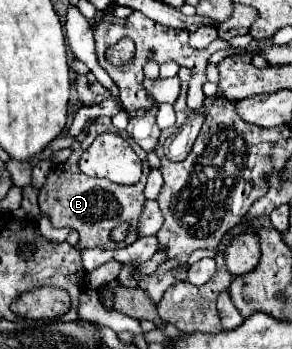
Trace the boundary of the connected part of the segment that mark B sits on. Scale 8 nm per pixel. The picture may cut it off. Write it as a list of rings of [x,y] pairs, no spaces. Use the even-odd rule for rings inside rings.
[[[127,137],[126,140],[144,163],[142,179],[136,185],[118,185],[118,183],[110,183],[106,179],[88,179],[86,175],[82,175],[82,171],[78,171],[78,159],[82,153],[76,153],[74,161],[64,161],[64,163],[56,165],[48,173],[46,185],[40,189],[42,211],[48,213],[52,225],[70,227],[80,233],[80,241],[76,247],[78,251],[82,251],[82,249],[118,249],[118,247],[132,245],[138,239],[138,219],[140,219],[142,205],[146,203],[144,185],[146,185],[146,175],[150,173],[150,165],[146,159],[146,153],[142,151],[141,147],[130,137]],[[122,221],[128,221],[132,225],[130,235],[124,243],[114,243],[114,241],[110,241],[110,231],[116,225],[120,225]]]

